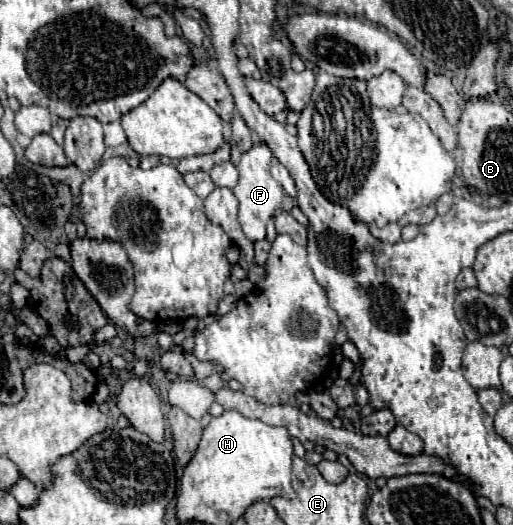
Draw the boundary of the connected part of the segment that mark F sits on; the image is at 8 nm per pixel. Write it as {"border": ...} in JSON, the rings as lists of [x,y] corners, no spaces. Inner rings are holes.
{"border":[[[255,143],[249,151],[241,155],[241,161],[237,165],[239,169],[239,183],[233,189],[235,197],[239,199],[239,223],[243,227],[243,233],[249,241],[263,241],[265,239],[265,225],[273,217],[273,213],[281,207],[283,201],[283,189],[281,185],[271,177],[271,159],[273,151],[265,143]]]}

